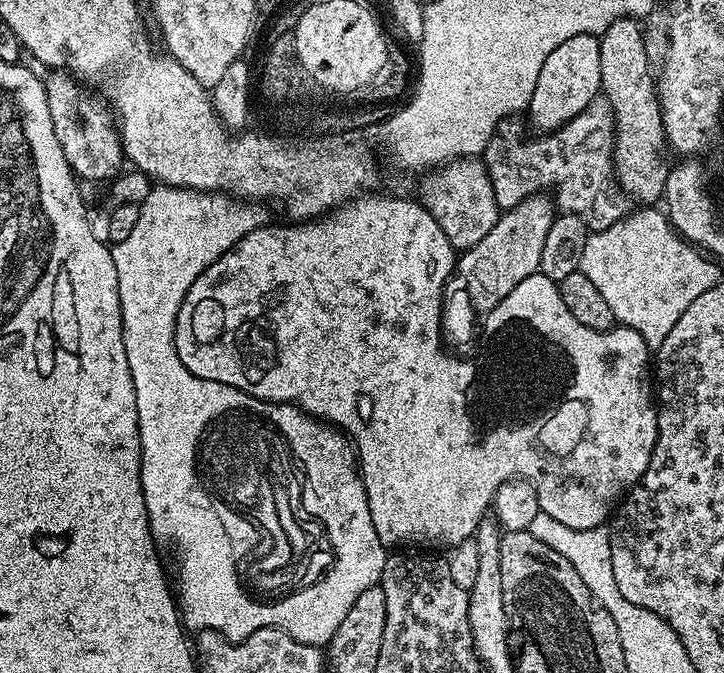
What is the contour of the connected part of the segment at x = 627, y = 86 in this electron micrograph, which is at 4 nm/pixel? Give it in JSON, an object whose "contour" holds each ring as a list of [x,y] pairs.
{"contour":[[[627,16],[618,22],[610,22],[608,29],[599,37],[602,61],[600,91],[612,107],[616,127],[616,181],[629,201],[636,203],[637,200],[637,205],[652,206],[663,197],[670,171],[670,164],[664,161],[666,141],[658,88],[654,83],[654,61],[648,56],[639,19]]]}

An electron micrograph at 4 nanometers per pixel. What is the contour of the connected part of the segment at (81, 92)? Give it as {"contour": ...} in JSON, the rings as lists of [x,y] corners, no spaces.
{"contour":[[[63,70],[53,71],[49,76],[52,77],[47,77],[44,85],[46,102],[50,106],[50,120],[54,122],[54,134],[58,134],[58,146],[62,146],[62,154],[66,154],[66,162],[81,181],[111,181],[121,171],[120,163],[123,165],[126,157],[124,146],[120,142],[120,129],[114,123],[114,116],[109,105],[95,91],[89,90],[75,76]]]}

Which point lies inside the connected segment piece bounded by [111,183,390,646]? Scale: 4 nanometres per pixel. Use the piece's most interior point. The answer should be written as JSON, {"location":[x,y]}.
{"location":[232,483]}

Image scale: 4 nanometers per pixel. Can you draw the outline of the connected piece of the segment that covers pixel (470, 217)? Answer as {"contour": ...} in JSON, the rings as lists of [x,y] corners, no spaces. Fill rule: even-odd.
{"contour":[[[463,156],[460,160],[449,160],[439,170],[425,176],[428,177],[420,184],[418,199],[434,222],[442,226],[442,234],[450,238],[450,246],[457,250],[478,246],[478,242],[494,230],[494,222],[498,222],[502,211],[494,198],[494,188],[490,186],[490,176],[483,159]]]}

